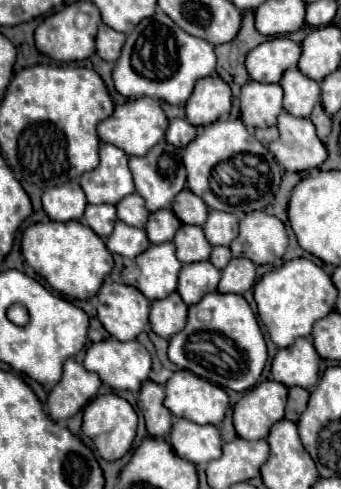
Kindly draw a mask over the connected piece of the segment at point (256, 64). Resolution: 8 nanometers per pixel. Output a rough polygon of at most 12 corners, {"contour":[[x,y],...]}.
{"contour":[[270,38],[246,56],[252,80],[274,84],[296,68],[300,44]]}

